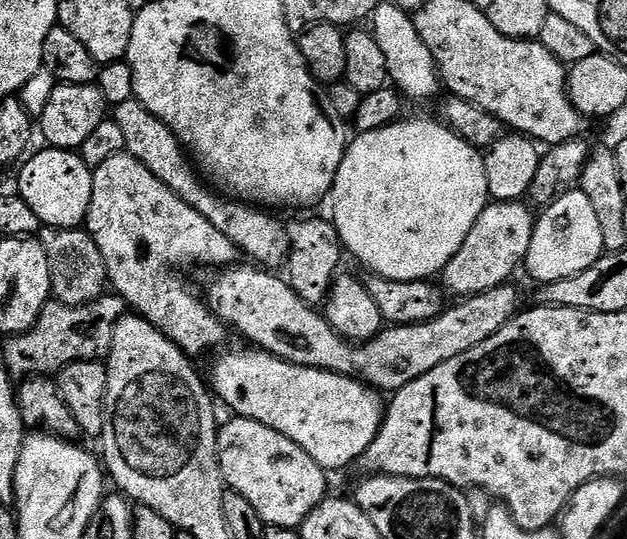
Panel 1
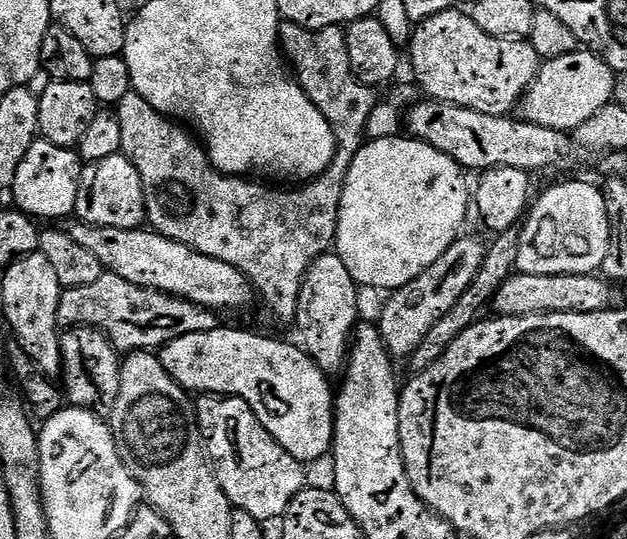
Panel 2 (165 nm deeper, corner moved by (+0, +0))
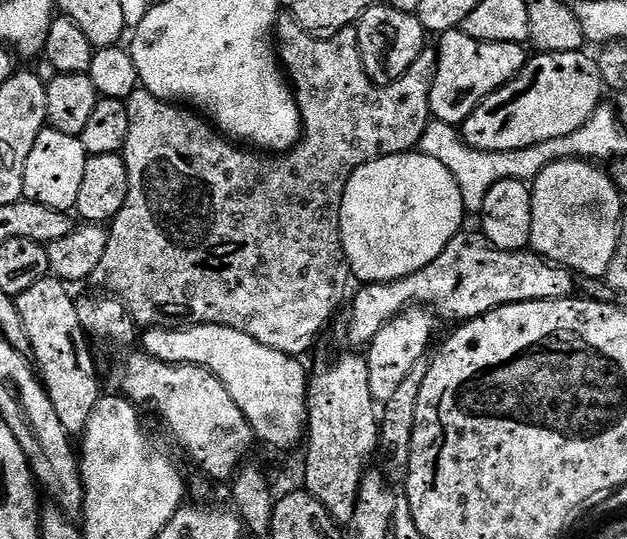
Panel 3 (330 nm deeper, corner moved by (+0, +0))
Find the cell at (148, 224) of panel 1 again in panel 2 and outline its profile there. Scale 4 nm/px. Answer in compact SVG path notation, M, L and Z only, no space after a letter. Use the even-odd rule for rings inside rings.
M121 154L102 158L102 162L85 167L82 172L75 215L85 224L94 226L110 226L122 230L141 227L146 220L144 187L134 162Z

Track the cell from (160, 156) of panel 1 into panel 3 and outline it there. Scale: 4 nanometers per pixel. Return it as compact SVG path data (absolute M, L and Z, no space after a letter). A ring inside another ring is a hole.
M280 14L276 18L276 26L274 29L274 40L278 45L278 59L286 73L287 79L292 85L292 92L296 95L296 105L300 111L300 123L302 125L302 135L300 141L288 149L287 152L279 154L257 154L252 150L245 150L243 147L237 146L235 143L229 142L207 119L201 118L195 111L189 110L187 107L181 106L175 102L159 100L154 94L137 90L131 92L126 101L128 113L130 114L130 134L124 143L124 165L126 166L126 174L128 175L128 193L126 194L126 202L122 206L122 210L118 210L116 217L110 221L108 228L108 241L106 242L106 254L102 254L102 262L98 262L98 270L94 270L92 280L98 282L104 280L104 284L109 293L115 294L119 300L128 307L128 312L132 315L132 320L141 329L150 328L170 328L173 326L191 326L193 324L217 324L223 328L230 330L238 330L242 334L246 334L250 338L254 338L254 342L258 342L262 346L270 346L274 350L278 350L287 356L303 357L303 352L308 351L312 343L316 340L316 335L323 330L328 319L335 312L336 307L340 304L340 299L344 296L344 291L348 288L348 280L350 281L350 269L348 260L344 256L344 247L342 246L342 238L340 237L340 207L342 206L342 198L344 191L348 185L349 178L354 174L354 170L358 170L362 165L369 164L372 160L377 160L380 156L393 156L394 154L402 154L403 152L413 151L419 145L420 138L430 119L430 90L432 89L432 79L436 73L436 53L432 50L426 50L414 62L414 66L410 66L410 70L406 70L406 74L402 74L402 78L398 78L393 84L385 84L383 86L374 84L366 74L366 70L362 66L362 58L360 57L360 47L358 46L358 38L356 37L355 27L349 26L331 33L323 38L313 36L312 33L299 24L290 14Z

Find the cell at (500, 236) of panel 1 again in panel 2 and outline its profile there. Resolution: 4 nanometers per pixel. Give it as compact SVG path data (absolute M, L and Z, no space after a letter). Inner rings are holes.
M467 234L461 235L450 246L450 250L446 250L446 254L442 254L442 258L438 258L438 262L434 262L434 266L422 270L422 274L418 274L418 278L406 282L406 286L395 289L389 295L392 297L385 302L384 309L380 312L378 327L384 339L384 345L388 347L388 351L392 353L393 357L410 357L426 338L431 327L447 311L451 310L462 294L466 293L467 287L475 281L479 268L483 266L485 251L485 242L483 244L482 241L475 240L474 237L467 236Z

